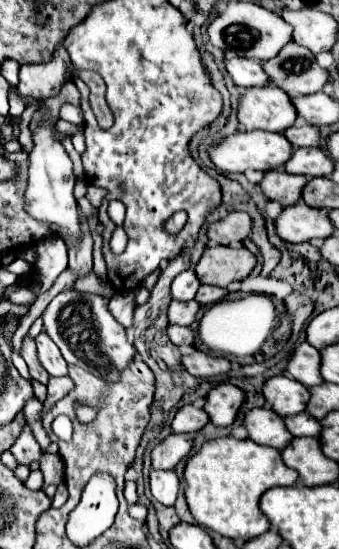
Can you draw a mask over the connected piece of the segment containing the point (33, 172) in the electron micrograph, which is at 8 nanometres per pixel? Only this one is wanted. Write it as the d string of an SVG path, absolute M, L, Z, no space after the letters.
M42 118L42 126L34 134L34 148L30 152L30 168L28 168L28 188L26 188L26 212L42 222L58 224L62 228L60 238L70 238L80 234L80 214L74 198L76 178L72 174L72 160L68 158L64 146L54 140L54 122Z

